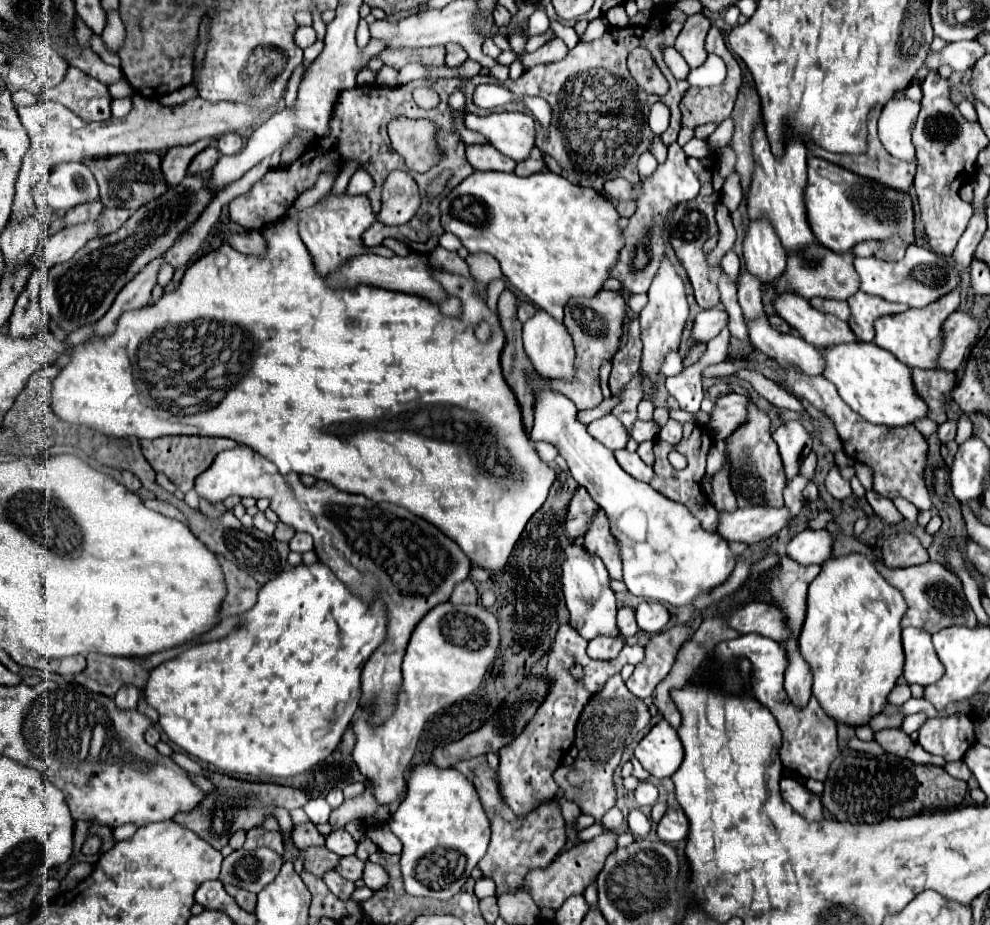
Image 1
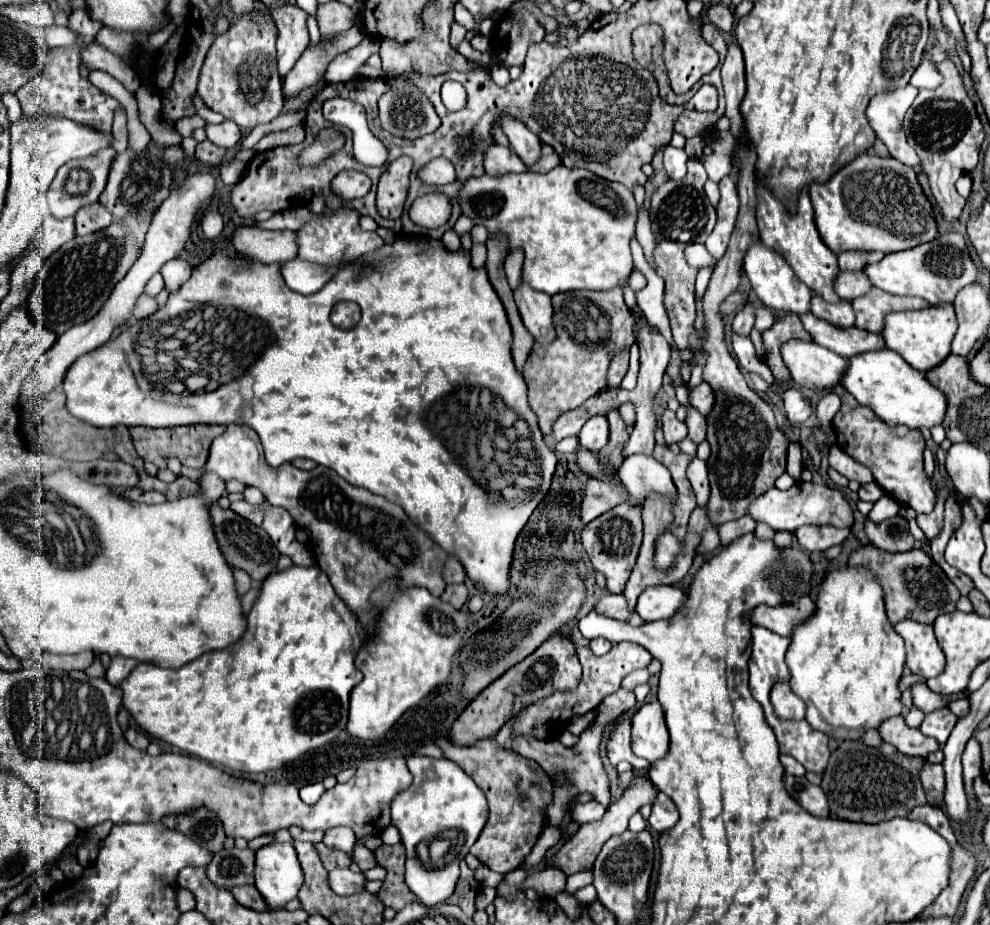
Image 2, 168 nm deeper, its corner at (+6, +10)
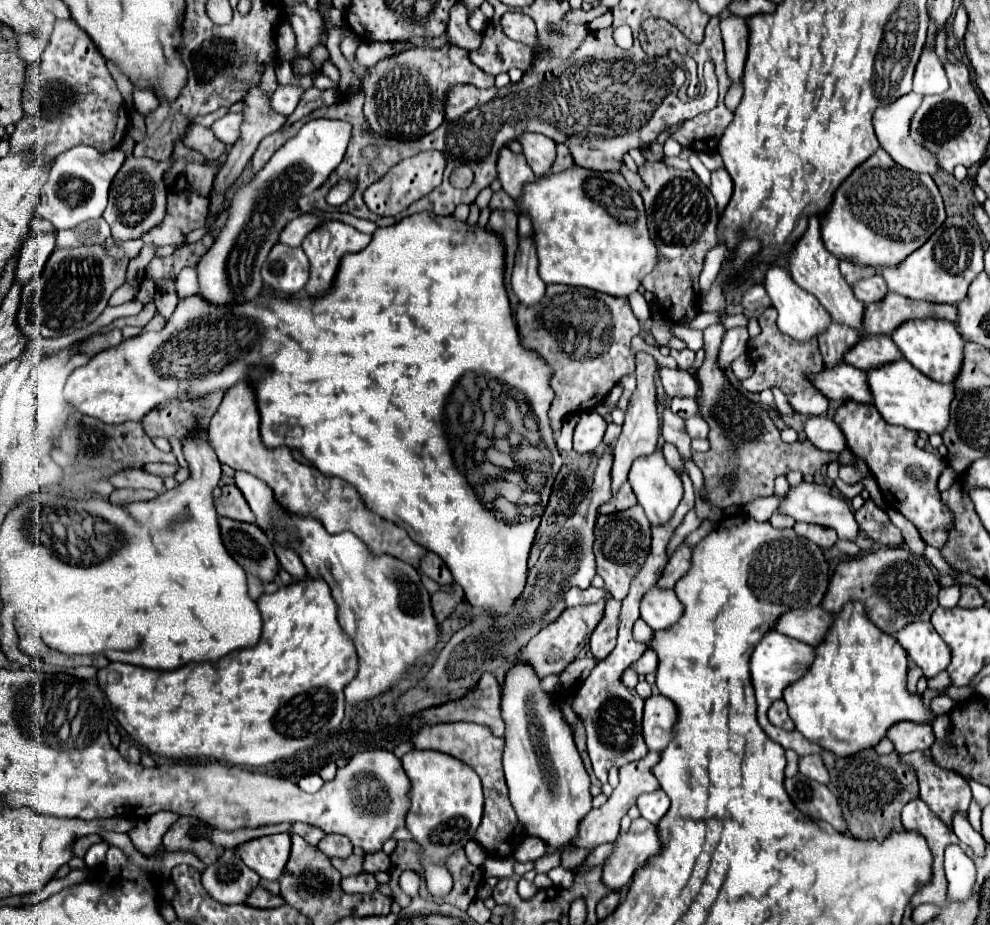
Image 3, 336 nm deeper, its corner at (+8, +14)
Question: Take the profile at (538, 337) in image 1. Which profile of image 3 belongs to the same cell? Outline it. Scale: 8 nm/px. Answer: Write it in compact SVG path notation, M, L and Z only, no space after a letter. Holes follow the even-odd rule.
M534 236L520 238L510 284L518 300L526 306L538 304L544 296L546 284L538 276L538 254L534 248Z

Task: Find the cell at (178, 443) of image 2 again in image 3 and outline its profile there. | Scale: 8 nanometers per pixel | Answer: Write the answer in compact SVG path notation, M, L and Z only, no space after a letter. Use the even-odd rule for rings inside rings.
M212 392L200 400L188 400L188 402L164 402L158 408L154 408L144 420L146 434L152 436L178 436L184 438L190 434L202 420L202 424L210 422L216 408L222 402L224 392Z

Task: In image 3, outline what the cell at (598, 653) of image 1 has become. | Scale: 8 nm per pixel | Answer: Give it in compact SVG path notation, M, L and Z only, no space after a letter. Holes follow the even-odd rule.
M610 598L606 602L604 618L590 636L590 652L596 660L604 660L614 650L618 636L618 612L620 612L620 602Z

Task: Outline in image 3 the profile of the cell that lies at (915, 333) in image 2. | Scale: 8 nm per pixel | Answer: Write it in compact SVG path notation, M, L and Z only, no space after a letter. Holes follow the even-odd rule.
M910 320L904 322L894 334L892 340L904 354L904 358L922 374L936 382L952 384L958 378L958 368L962 368L962 352L964 352L964 340L956 332L954 324L948 320Z

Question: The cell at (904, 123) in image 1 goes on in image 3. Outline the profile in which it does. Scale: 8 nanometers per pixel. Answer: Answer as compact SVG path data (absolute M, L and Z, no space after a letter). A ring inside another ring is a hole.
M910 92L908 96L902 96L898 98L896 102L892 102L890 106L884 106L884 108L878 108L874 112L874 130L876 130L876 138L880 142L880 146L890 154L890 158L902 166L902 168L908 168L912 172L922 172L922 174L930 174L930 176L936 176L938 174L938 162L934 160L934 156L930 152L926 152L926 148L918 146L912 138L910 138L910 120L914 116L914 112L918 110L918 104L922 102L922 96Z

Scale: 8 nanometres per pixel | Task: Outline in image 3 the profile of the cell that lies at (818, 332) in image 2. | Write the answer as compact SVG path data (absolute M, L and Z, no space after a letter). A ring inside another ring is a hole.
M878 334L866 340L860 340L852 350L846 352L844 358L846 358L846 364L860 368L862 372L868 372L870 368L880 368L882 364L890 364L904 356L898 352L898 346L892 342L890 336Z

